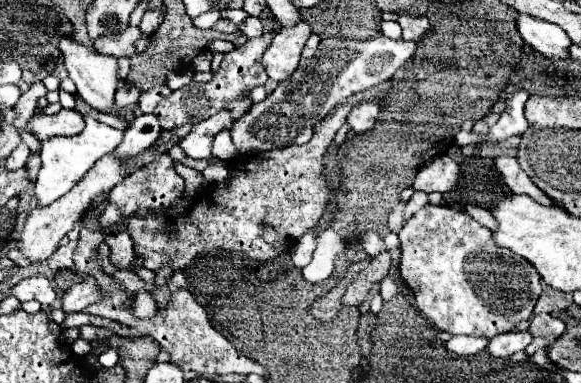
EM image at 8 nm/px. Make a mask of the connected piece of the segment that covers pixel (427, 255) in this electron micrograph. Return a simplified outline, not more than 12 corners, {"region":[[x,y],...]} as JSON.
{"region":[[469,214],[403,224],[401,276],[451,334],[531,318],[541,276]]}

